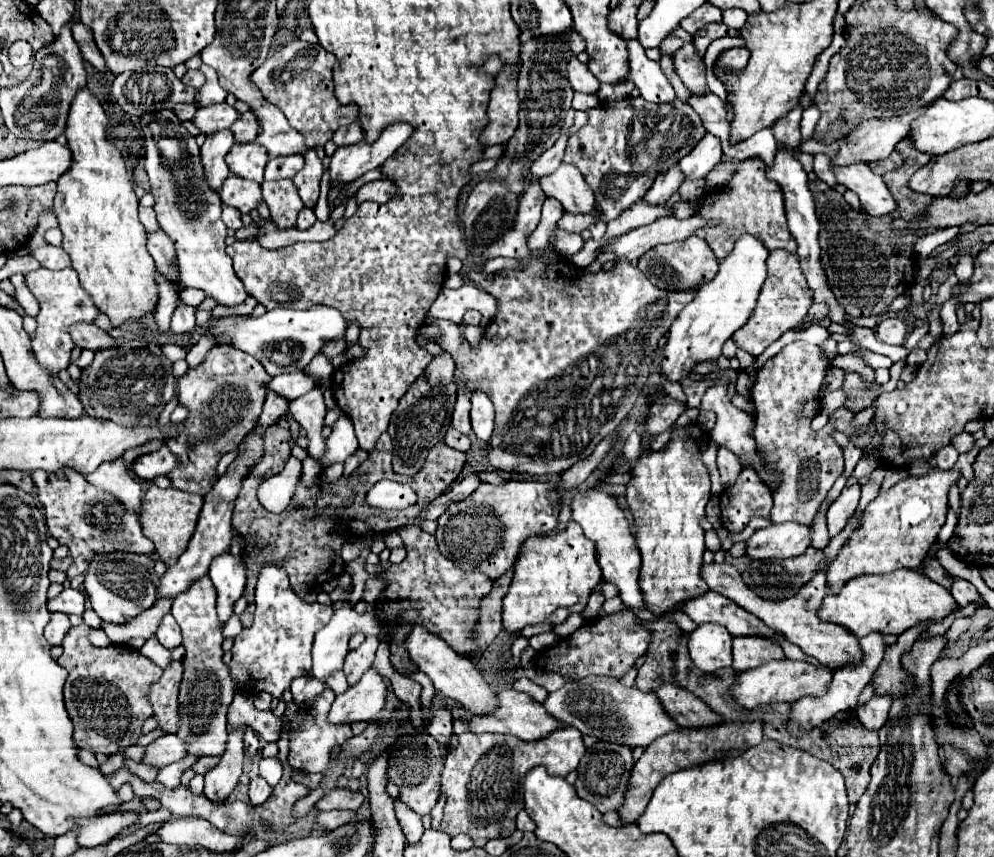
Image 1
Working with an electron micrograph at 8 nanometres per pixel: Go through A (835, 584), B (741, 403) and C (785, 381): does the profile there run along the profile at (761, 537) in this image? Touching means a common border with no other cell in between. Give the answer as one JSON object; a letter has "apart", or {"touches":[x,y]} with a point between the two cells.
{"A":"apart","B":"apart","C":{"touches":[793,522]}}

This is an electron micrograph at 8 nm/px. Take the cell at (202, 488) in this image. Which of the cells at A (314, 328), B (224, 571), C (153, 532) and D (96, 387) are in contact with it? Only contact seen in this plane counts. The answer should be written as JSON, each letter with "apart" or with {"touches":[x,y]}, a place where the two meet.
{"A":{"touches":[247,354]},"B":"apart","C":{"touches":[186,491]},"D":{"touches":[176,388]}}

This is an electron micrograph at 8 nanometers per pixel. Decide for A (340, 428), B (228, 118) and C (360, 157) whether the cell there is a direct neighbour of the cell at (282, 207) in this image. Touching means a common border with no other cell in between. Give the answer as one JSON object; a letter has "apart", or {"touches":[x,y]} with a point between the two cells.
{"A":"apart","B":"apart","C":"apart"}

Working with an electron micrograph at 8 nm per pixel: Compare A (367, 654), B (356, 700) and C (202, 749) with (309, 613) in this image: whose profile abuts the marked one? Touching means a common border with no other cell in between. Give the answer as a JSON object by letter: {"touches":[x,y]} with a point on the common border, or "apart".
{"A":"apart","B":"apart","C":{"touches":[233,678]}}

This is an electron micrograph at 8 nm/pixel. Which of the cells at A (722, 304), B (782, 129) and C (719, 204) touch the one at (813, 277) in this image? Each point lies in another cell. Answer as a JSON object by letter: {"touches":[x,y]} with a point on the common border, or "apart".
{"A":"apart","B":{"touches":[788,147]},"C":{"touches":[784,208]}}

